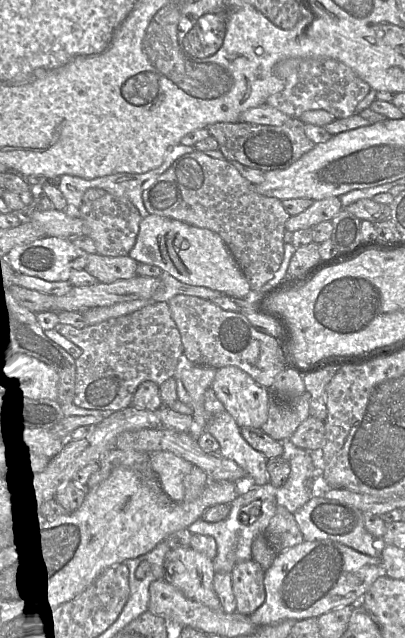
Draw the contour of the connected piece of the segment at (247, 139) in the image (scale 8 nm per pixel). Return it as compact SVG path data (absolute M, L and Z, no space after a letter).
M291 117L281 126L219 122L208 126L207 129L217 140L219 150L227 161L235 161L267 172L288 168L314 148L315 143L306 136L304 126L305 124L299 118Z

